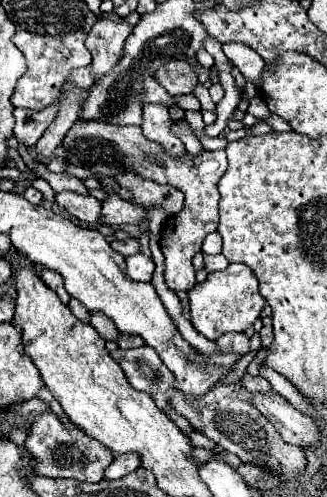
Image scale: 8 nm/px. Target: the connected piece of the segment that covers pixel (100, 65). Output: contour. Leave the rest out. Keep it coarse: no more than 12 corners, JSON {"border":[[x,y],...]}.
{"border":[[98,19],[86,39],[98,81],[122,57],[132,25]]}

